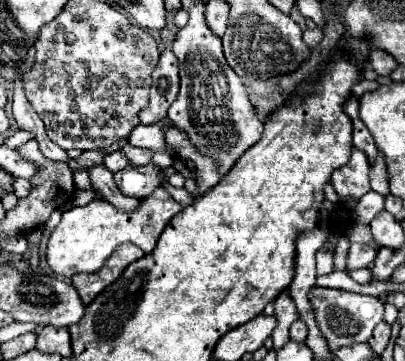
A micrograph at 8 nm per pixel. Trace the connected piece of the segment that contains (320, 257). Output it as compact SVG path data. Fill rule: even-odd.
M320 248L318 254L316 254L316 260L318 260L318 274L330 274L334 270L334 252L332 250L324 250Z

